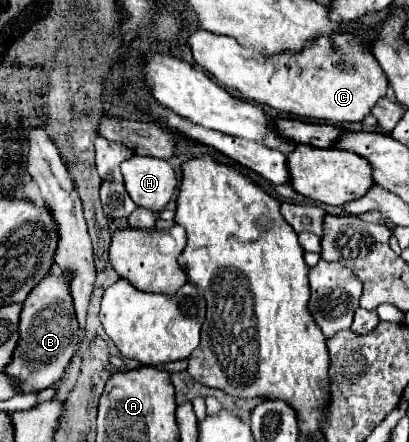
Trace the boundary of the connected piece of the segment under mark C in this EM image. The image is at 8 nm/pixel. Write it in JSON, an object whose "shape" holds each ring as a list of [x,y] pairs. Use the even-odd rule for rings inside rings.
{"shape":[[[202,29],[188,37],[188,45],[196,63],[212,73],[220,85],[240,91],[244,99],[258,101],[260,105],[268,105],[276,111],[294,113],[298,117],[330,123],[362,121],[376,101],[386,95],[388,87],[388,79],[372,51],[360,51],[360,43],[352,43],[352,39],[344,39],[344,35],[328,35],[310,43],[324,45],[324,55],[306,49],[300,53],[284,51],[280,55],[266,57],[238,45],[232,37],[214,35]]]}

